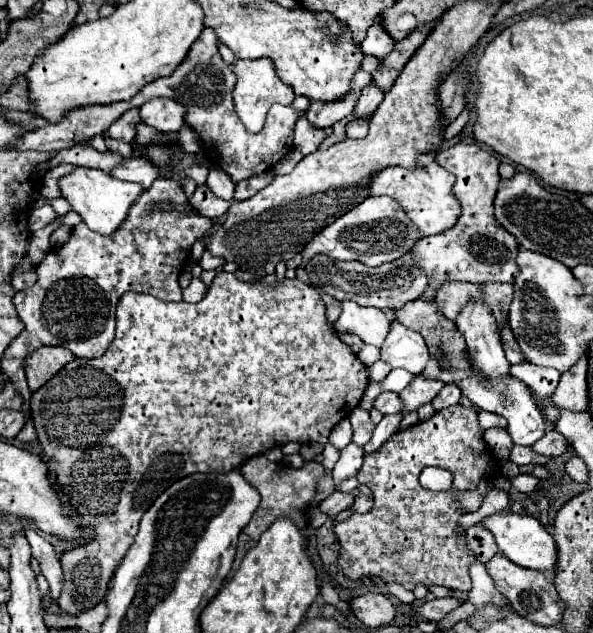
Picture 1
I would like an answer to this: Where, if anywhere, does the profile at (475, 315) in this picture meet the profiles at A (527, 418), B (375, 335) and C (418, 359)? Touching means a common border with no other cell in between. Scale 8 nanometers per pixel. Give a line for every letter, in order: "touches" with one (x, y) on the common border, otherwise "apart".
A: touches (486, 376)
B: apart
C: apart

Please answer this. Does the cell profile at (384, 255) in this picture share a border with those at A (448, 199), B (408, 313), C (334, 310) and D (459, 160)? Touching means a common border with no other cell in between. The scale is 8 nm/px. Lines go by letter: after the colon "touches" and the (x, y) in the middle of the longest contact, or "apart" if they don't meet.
A: touches (402, 209)
B: apart
C: apart
D: touches (414, 244)

